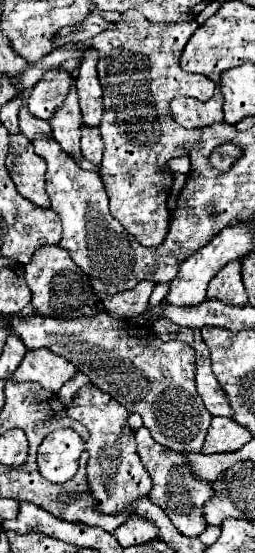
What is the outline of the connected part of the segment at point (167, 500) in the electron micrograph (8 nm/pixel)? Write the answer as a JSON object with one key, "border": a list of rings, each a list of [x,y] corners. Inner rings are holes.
{"border":[[[146,427],[136,431],[136,441],[138,441],[138,455],[146,467],[146,471],[152,477],[152,491],[148,493],[148,499],[164,509],[164,513],[172,519],[174,527],[186,535],[186,537],[198,537],[206,529],[206,521],[202,515],[204,503],[214,495],[210,483],[194,479],[192,469],[188,465],[185,453],[172,451],[156,443]]]}

